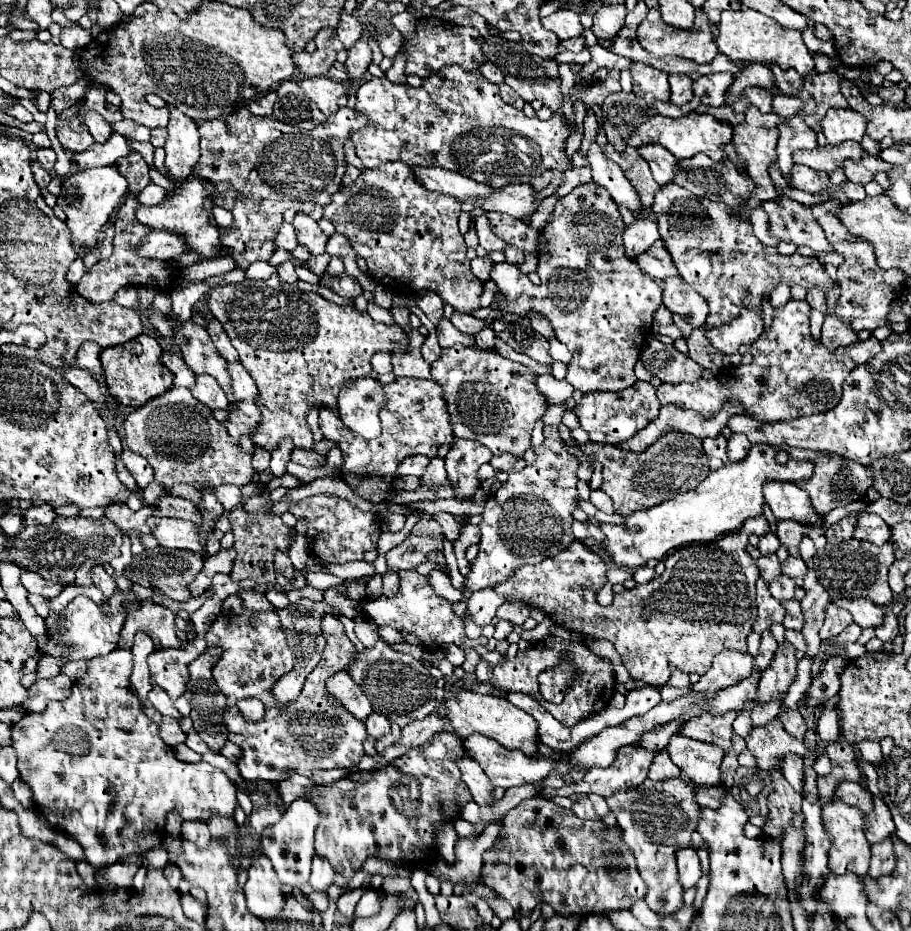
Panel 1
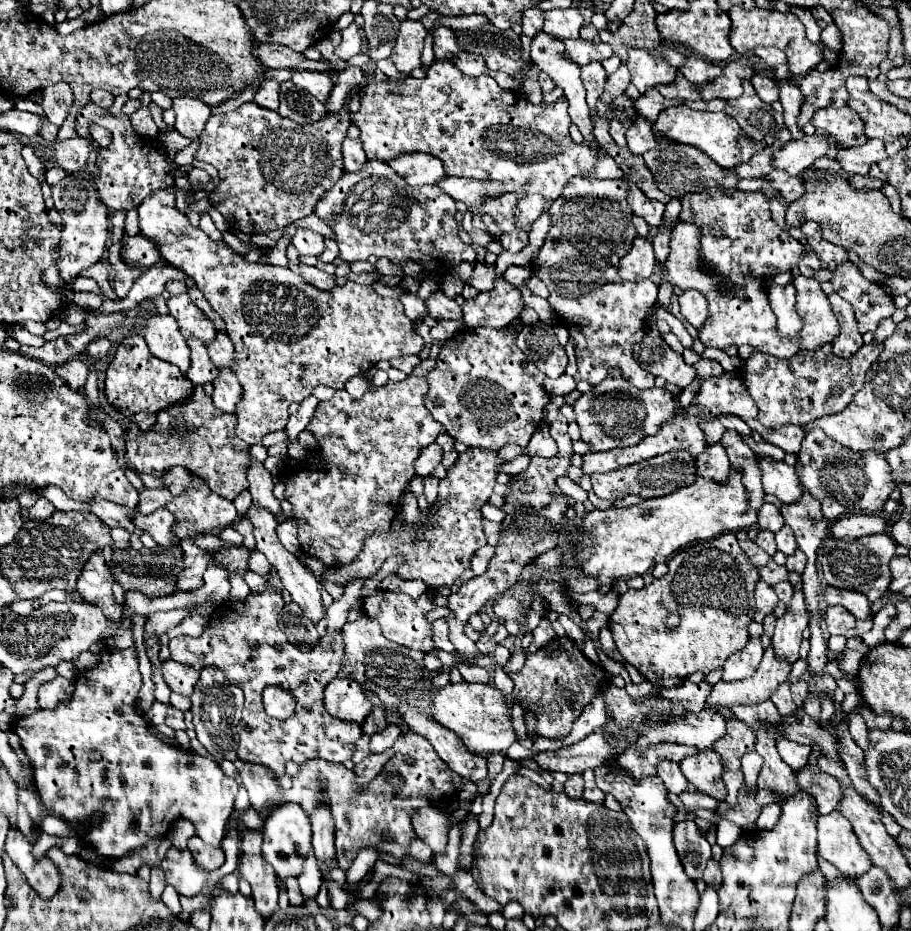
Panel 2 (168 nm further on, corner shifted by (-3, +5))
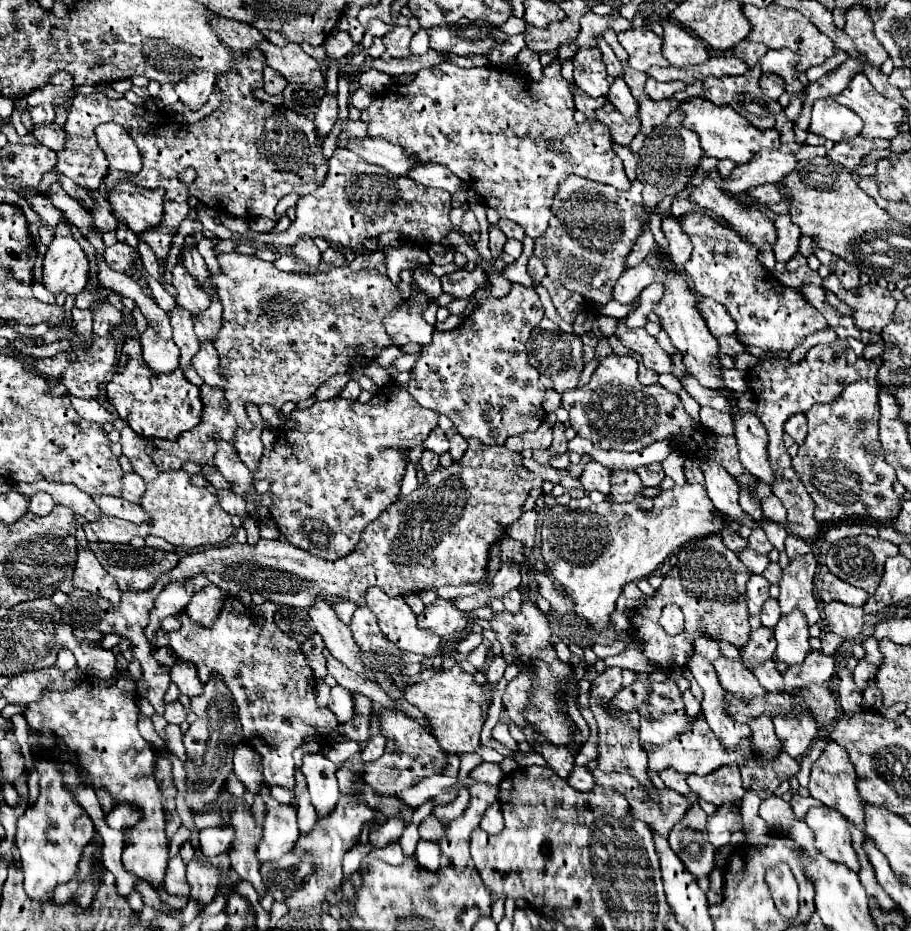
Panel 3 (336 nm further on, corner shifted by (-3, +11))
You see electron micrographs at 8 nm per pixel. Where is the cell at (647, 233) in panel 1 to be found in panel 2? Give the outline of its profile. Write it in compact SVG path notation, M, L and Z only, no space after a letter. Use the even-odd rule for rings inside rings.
M635 238L633 248L627 256L619 262L619 274L623 280L637 280L637 278L651 278L655 270L655 256L653 246L647 238Z

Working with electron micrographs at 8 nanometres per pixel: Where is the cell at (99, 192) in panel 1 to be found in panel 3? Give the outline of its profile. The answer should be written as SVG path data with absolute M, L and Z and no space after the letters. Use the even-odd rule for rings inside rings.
M61 222L55 228L55 236L53 242L49 244L47 254L43 256L43 284L51 294L65 292L67 296L77 296L87 286L87 280L89 280L89 258L71 236L71 228Z

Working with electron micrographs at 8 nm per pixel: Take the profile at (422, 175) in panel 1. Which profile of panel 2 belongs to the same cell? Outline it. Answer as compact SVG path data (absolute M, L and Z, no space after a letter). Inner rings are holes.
M421 152L401 154L399 158L393 158L387 164L393 166L393 170L397 174L401 174L401 178L405 178L405 182L409 186L437 184L441 178L447 176L443 166L441 166L441 162L437 158L421 154Z

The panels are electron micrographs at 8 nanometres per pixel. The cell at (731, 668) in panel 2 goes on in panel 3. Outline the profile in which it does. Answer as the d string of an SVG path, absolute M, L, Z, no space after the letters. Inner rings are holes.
M759 628L751 632L751 640L741 648L741 658L739 662L743 666L747 664L763 664L769 660L769 656L773 656L773 648L775 648L775 640L773 640L773 630L769 628Z

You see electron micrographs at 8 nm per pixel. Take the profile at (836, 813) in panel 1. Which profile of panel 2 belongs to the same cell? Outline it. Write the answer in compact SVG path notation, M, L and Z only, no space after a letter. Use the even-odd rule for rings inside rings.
M839 810L817 818L817 832L817 856L831 862L847 878L857 878L857 874L865 874L865 870L871 868L865 850L859 846L857 836L849 826L849 820Z

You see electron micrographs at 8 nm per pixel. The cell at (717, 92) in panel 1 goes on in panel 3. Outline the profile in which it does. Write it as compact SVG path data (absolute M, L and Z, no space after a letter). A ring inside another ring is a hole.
M663 22L663 56L675 66L685 68L693 64L703 64L709 60L707 44L683 30L675 22Z

